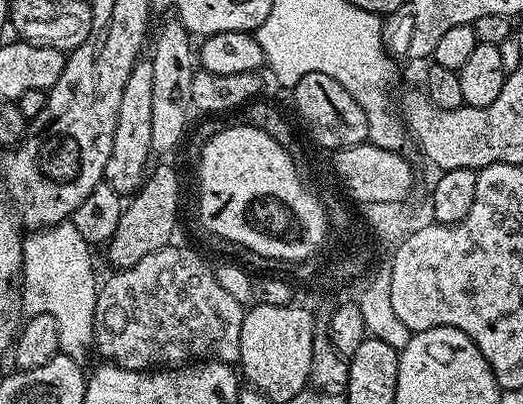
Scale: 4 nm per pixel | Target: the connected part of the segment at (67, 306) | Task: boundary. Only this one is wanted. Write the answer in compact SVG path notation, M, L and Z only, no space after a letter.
M70 220L27 233L22 244L21 311L29 317L48 314L56 319L61 355L79 362L86 361L94 348L95 300L99 287L90 252L91 245Z

